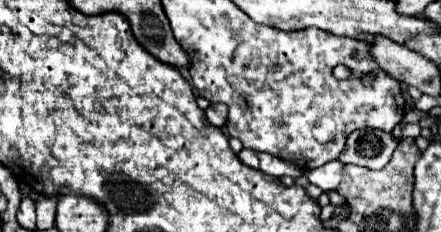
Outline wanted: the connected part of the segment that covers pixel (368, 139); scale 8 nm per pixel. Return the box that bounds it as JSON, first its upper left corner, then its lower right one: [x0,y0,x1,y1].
[338,128,398,170]

